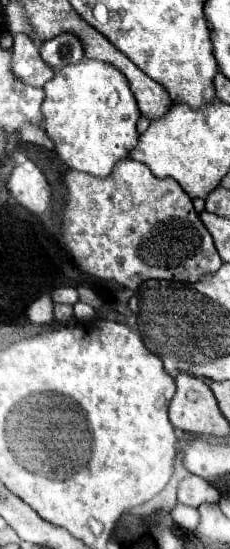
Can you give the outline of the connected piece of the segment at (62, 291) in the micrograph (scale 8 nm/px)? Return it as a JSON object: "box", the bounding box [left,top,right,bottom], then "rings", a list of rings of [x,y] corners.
{"box":[51,286,79,304],"rings":[[[59,286],[54,288],[51,292],[51,298],[55,302],[63,302],[63,304],[75,304],[79,298],[77,298],[77,290],[73,286]]]}

